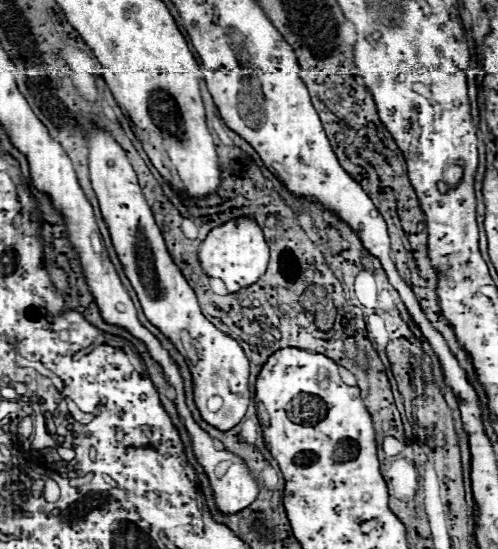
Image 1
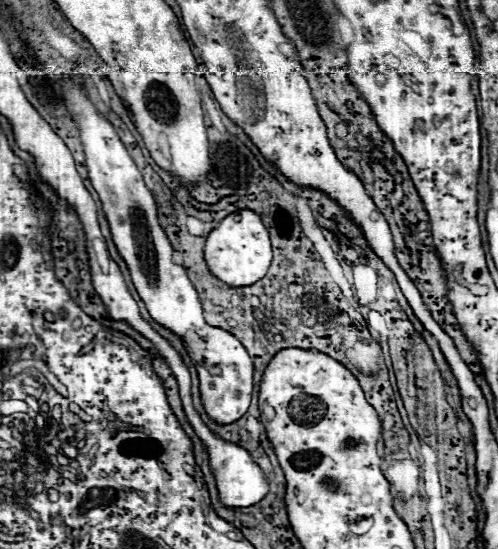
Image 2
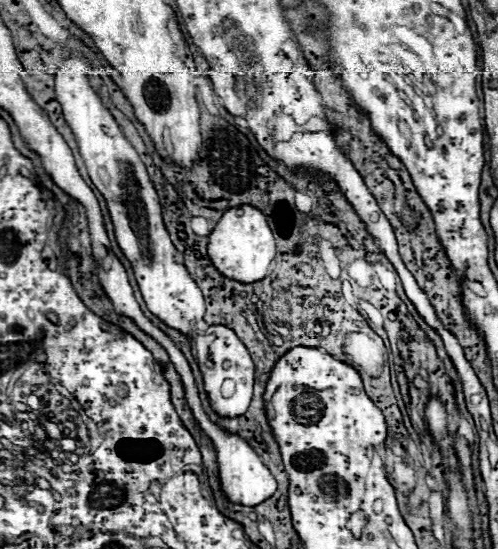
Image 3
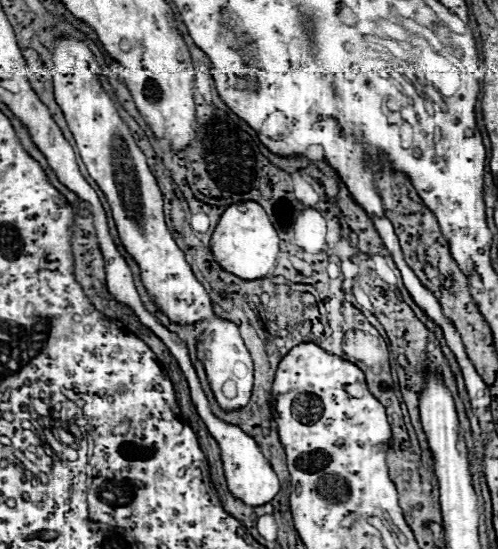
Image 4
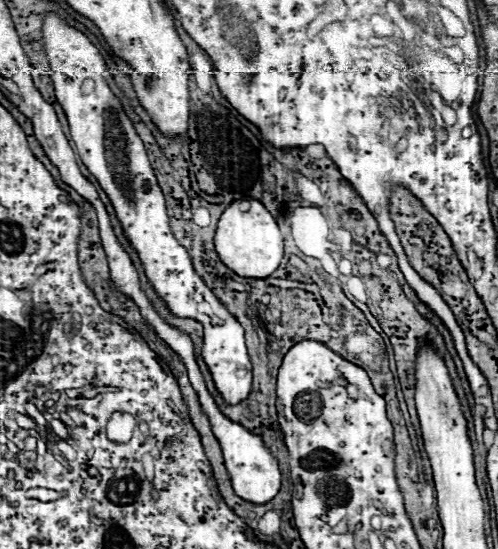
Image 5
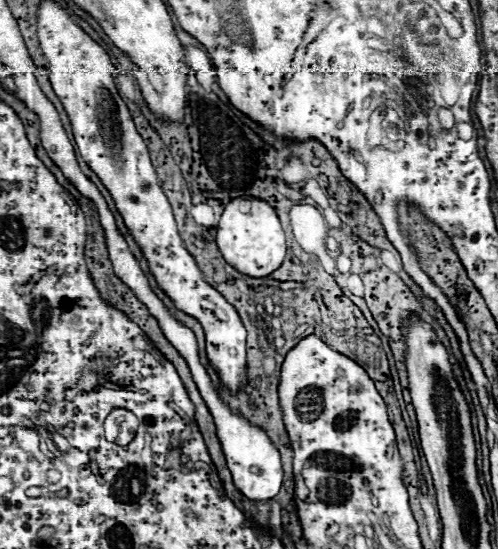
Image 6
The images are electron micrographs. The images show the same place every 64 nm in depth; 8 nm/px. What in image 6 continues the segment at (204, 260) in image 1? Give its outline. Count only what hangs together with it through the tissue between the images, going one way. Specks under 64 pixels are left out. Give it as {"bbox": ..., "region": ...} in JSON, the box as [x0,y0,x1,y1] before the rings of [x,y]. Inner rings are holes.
{"bbox":[216,196,286,278],"region":[[[254,196],[234,198],[226,206],[218,224],[216,242],[226,262],[238,268],[238,272],[252,278],[264,278],[272,274],[274,270],[280,268],[286,256],[286,238],[284,238],[284,230],[280,226],[278,214],[266,200],[260,200]]]}

